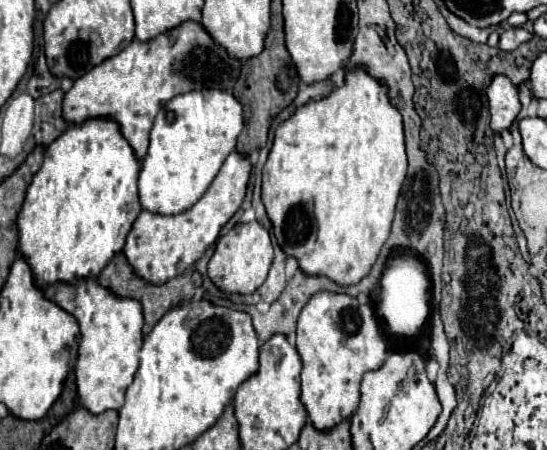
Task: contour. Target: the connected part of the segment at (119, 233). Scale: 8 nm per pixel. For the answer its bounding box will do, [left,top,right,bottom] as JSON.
[17,118,143,288]

